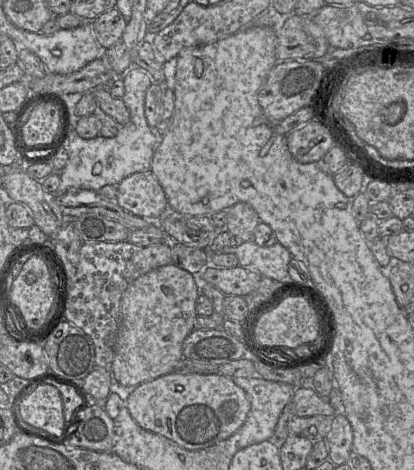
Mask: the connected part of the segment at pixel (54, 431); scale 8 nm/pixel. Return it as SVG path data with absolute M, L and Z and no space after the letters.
M37 386L23 398L19 406L21 422L52 437L60 437L63 430L62 400L57 387Z

